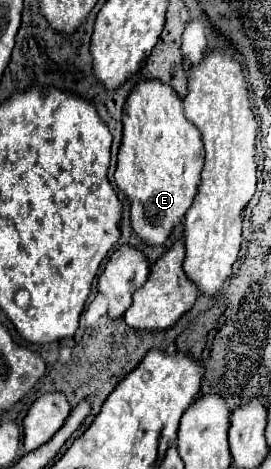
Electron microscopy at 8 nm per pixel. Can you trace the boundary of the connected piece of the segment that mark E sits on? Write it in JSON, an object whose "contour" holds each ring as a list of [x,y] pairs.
{"contour":[[[144,81],[130,93],[124,105],[122,123],[124,123],[124,137],[118,151],[114,181],[116,181],[116,187],[130,201],[130,221],[132,221],[134,233],[146,245],[162,247],[168,241],[172,229],[184,219],[186,211],[192,207],[194,195],[198,195],[198,183],[200,183],[202,159],[204,159],[200,131],[186,119],[182,101],[174,93],[174,89],[160,81]]]}

